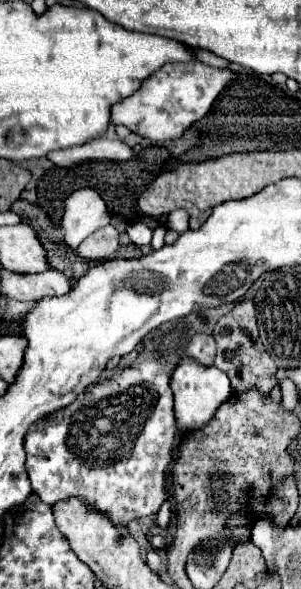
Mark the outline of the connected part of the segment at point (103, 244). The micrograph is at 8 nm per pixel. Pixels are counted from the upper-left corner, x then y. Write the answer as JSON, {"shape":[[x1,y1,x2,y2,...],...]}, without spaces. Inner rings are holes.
{"shape":[[105,226,97,232,93,232,87,240,81,242,77,248,77,254,89,260,105,260,115,254,119,248,119,234,113,226]]}

